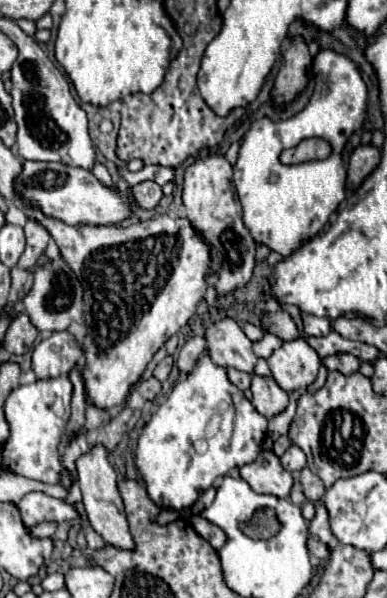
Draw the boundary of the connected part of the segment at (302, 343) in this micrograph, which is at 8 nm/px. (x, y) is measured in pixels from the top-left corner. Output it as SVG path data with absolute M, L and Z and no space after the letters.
M295 339L289 343L283 343L271 357L269 367L273 373L273 379L285 389L305 389L317 379L317 371L321 367L321 359L307 345L305 339Z

